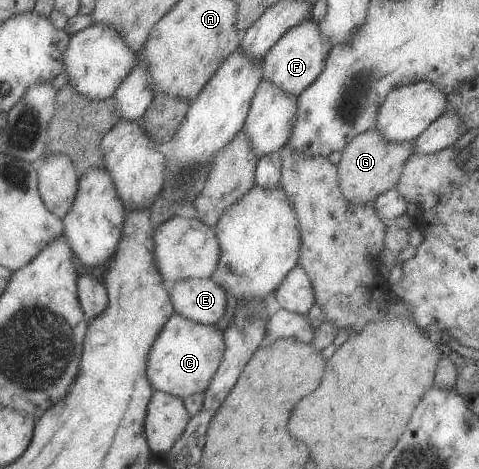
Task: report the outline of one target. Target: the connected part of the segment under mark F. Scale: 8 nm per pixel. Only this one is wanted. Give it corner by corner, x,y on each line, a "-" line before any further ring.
306,20
288,31
278,45
266,55
266,73
264,80
272,81
290,95
302,95
313,83
316,83
326,71
334,45
325,35
320,23

